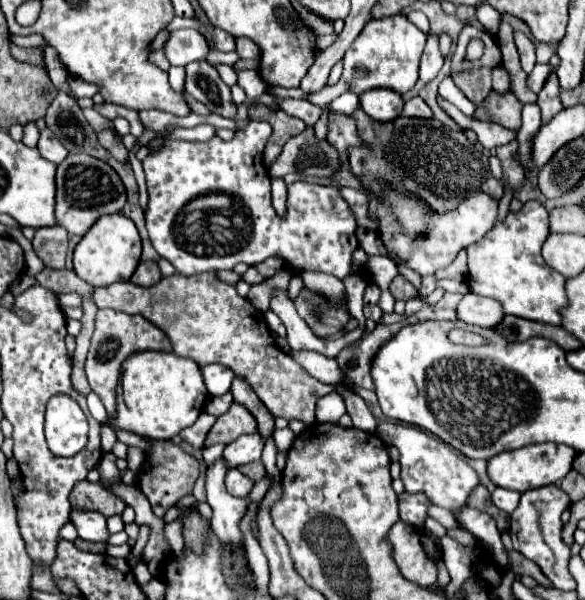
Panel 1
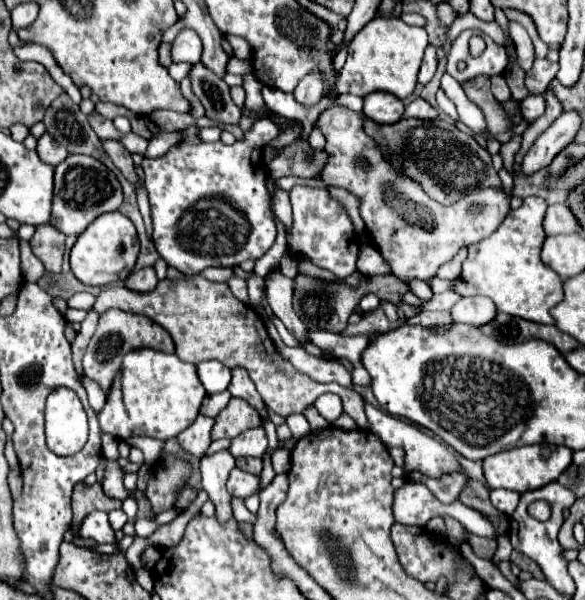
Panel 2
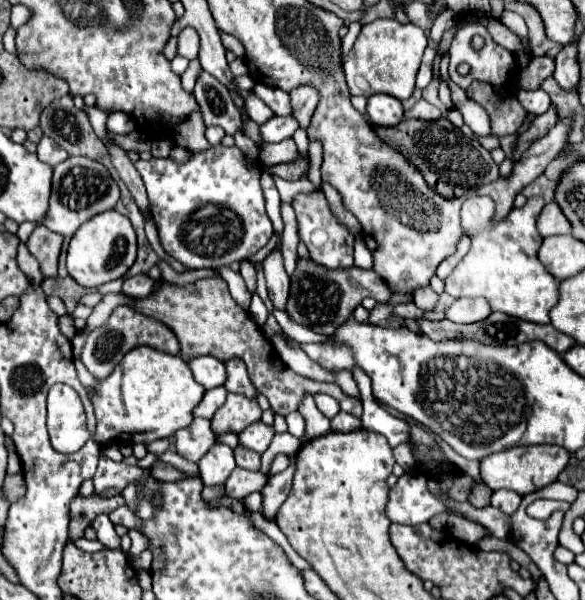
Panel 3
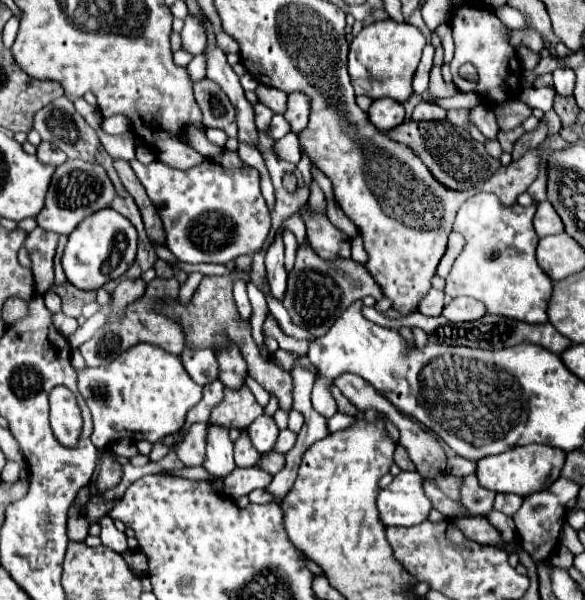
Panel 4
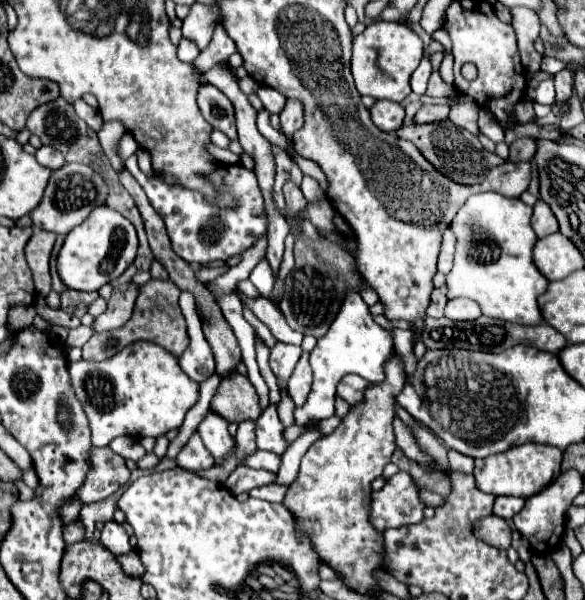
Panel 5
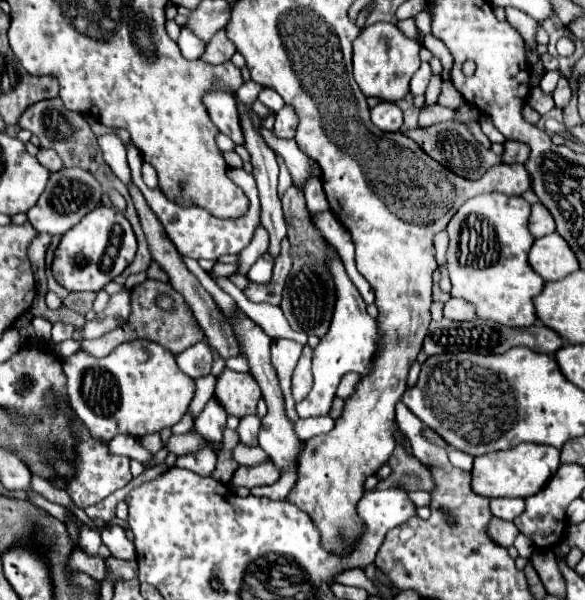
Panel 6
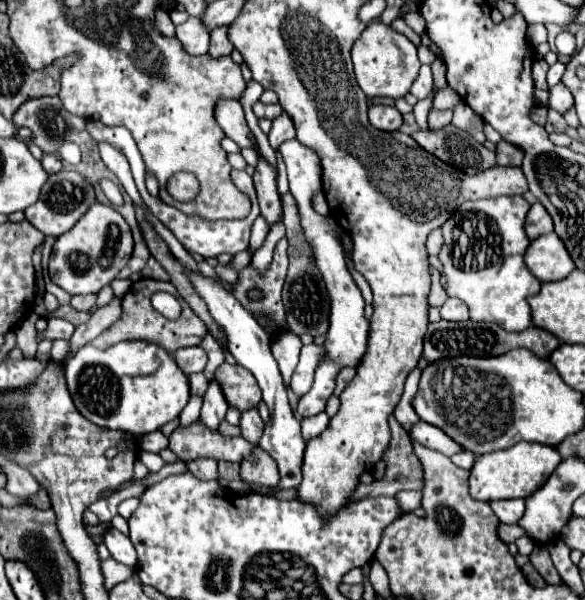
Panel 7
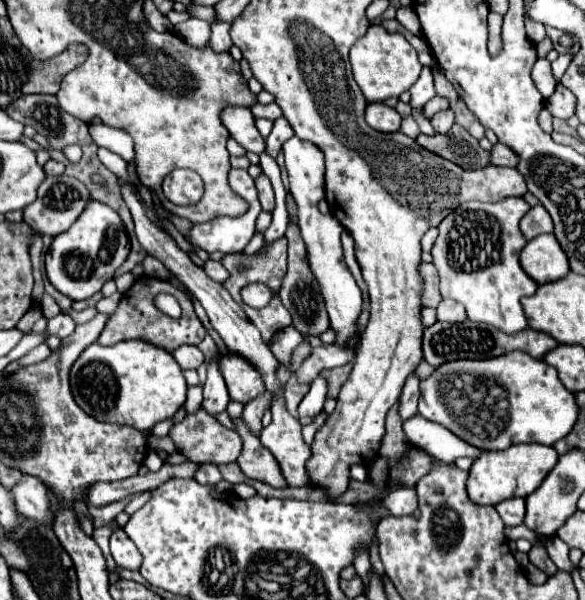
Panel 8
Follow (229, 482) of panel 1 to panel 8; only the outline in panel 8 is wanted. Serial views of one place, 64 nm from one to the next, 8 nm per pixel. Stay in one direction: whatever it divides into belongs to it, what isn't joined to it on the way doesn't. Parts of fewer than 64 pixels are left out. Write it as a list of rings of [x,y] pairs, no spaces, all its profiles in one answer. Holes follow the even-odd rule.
[[[234,418],[232,424],[242,438],[242,454],[238,456],[238,466],[242,472],[248,478],[270,484],[272,488],[286,488],[288,484],[280,472],[280,466],[276,464],[276,458],[260,444],[258,436],[250,432],[248,424],[242,418]]]

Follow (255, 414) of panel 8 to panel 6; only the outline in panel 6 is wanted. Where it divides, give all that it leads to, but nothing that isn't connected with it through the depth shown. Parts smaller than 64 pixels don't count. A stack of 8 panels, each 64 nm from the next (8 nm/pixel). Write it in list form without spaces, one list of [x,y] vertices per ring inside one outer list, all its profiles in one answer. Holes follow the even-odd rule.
[[[244,416],[240,420],[240,426],[238,426],[238,434],[240,434],[240,440],[248,446],[258,446],[258,430],[260,430],[262,422],[258,416]]]

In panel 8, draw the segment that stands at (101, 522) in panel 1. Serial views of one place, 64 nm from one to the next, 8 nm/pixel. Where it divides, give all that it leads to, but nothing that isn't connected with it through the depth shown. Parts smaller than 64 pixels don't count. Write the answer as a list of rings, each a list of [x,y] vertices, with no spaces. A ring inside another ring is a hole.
[[[114,530],[114,534],[110,536],[110,552],[114,556],[114,560],[128,570],[140,570],[142,564],[142,554],[136,548],[136,544],[132,544],[132,540],[128,540],[128,534],[124,530]]]

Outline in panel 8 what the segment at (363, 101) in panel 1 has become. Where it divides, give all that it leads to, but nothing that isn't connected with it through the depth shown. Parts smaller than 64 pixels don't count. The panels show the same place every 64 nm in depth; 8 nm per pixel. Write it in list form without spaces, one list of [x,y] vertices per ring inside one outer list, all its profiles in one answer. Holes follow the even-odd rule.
[[[368,104],[366,108],[366,122],[380,132],[398,132],[400,128],[400,114],[386,106],[386,104]]]

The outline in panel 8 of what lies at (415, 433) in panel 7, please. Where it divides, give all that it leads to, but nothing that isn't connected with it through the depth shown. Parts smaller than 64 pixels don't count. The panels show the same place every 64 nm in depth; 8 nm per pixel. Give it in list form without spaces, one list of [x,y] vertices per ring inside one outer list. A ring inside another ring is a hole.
[[[420,414],[404,420],[404,434],[410,440],[410,444],[426,450],[428,454],[432,454],[434,458],[442,462],[454,462],[460,456],[468,456],[476,460],[484,452],[460,440],[456,434],[452,434],[442,424],[430,422]]]

